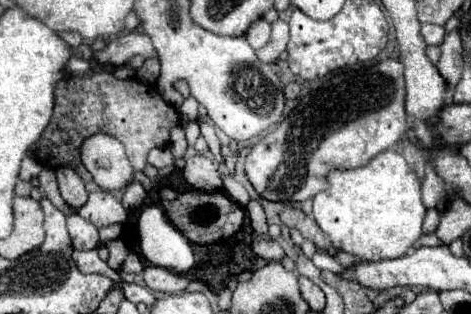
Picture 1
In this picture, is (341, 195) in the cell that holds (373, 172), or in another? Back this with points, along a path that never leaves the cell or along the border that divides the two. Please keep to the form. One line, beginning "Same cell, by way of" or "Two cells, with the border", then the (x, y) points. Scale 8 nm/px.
Same cell, by way of (357, 188)

